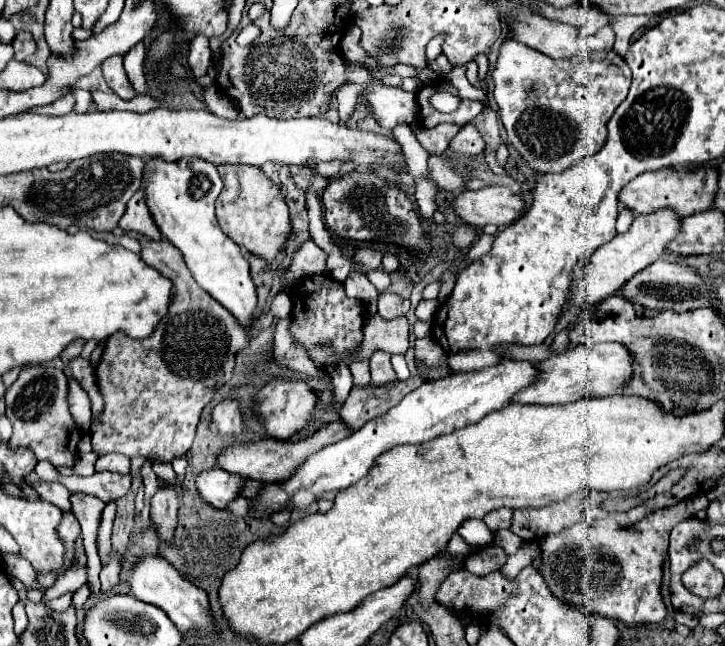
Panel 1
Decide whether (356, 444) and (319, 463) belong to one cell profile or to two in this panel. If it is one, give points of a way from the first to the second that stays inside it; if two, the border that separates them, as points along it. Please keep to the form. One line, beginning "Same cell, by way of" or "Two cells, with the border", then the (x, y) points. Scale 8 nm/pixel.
Same cell, by way of (337, 454)

